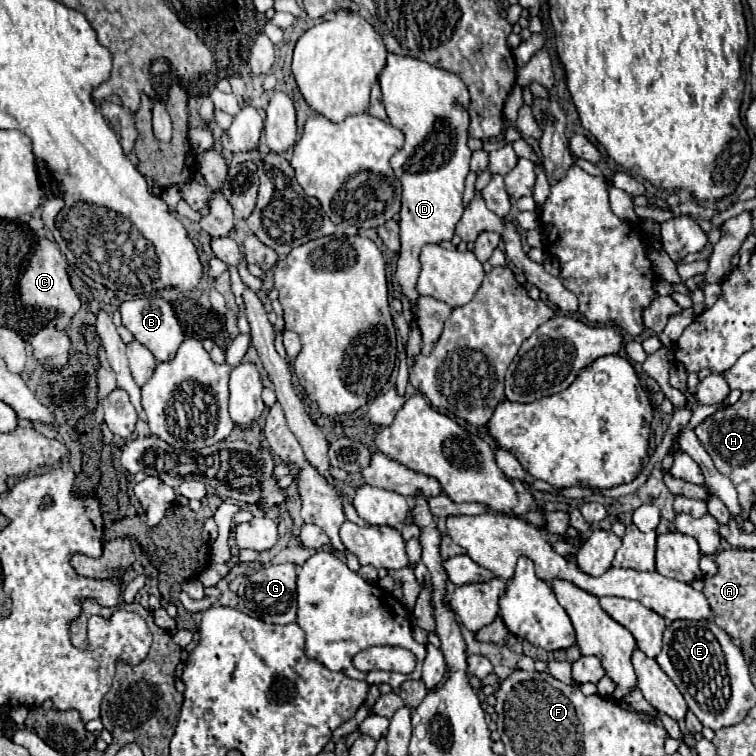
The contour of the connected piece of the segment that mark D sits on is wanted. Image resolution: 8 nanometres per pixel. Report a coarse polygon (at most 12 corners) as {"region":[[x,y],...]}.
{"region":[[388,53],[380,85],[404,133],[396,279],[418,299],[422,245],[464,213],[470,93]]}

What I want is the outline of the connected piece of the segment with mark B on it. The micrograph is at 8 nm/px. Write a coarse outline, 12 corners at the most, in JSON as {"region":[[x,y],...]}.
{"region":[[124,301],[122,325],[158,363],[184,341],[168,301]]}

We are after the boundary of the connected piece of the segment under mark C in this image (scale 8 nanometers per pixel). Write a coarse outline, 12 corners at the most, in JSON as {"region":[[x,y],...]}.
{"region":[[38,241],[18,303],[54,309],[66,331],[80,311],[54,241]]}

